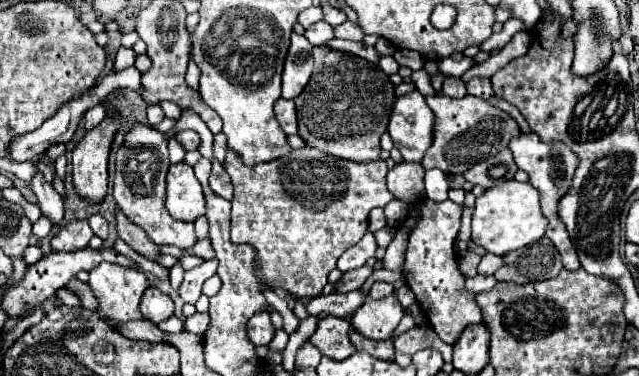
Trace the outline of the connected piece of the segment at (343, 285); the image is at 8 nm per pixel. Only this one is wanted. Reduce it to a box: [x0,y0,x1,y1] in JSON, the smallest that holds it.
[337,266,373,292]

